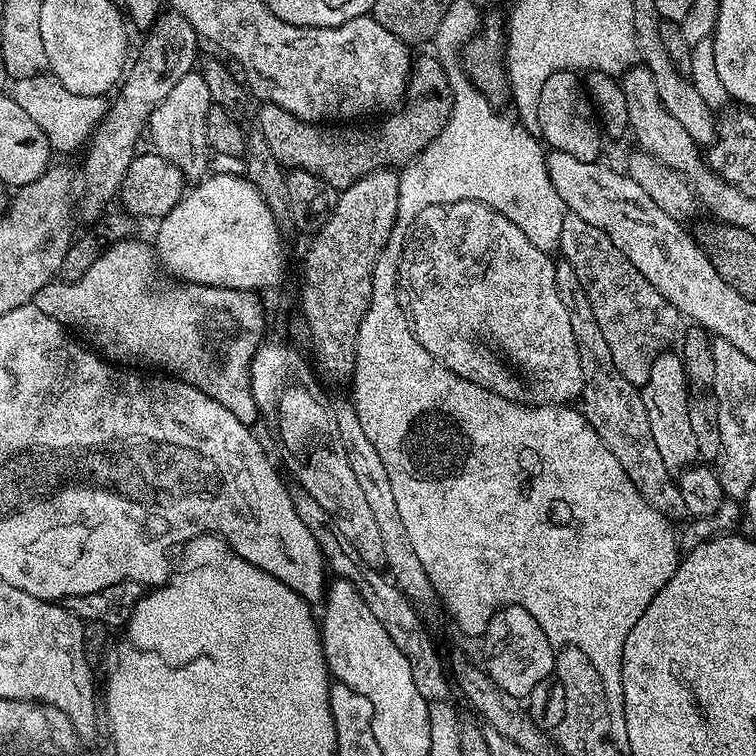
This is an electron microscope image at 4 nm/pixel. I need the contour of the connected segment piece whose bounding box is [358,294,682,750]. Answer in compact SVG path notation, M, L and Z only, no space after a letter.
M373 294L370 306L362 318L360 335L358 337L358 380L360 376L360 404L358 411L362 430L366 430L366 438L374 442L374 450L382 457L386 465L386 475L390 477L390 486L394 490L394 498L406 525L406 535L414 546L414 554L418 554L418 562L422 562L422 570L432 580L432 585L440 595L443 607L452 615L452 620L468 636L483 637L488 629L492 615L499 608L509 608L511 604L522 606L536 619L538 626L546 634L553 646L567 646L582 650L590 662L594 662L594 670L602 678L602 686L606 690L608 709L610 710L610 730L612 740L617 748L627 749L626 714L624 713L624 691L622 690L622 646L626 642L626 634L634 630L634 622L646 614L646 606L670 582L677 564L682 559L678 547L678 536L672 533L673 521L663 516L657 508L650 506L646 498L630 482L626 470L622 470L622 462L610 454L610 450L598 438L598 434L590 426L583 411L572 406L553 406L542 404L516 404L512 400L502 398L493 392L487 392L477 384L464 380L450 371L444 364L439 364L429 352L418 342L418 338L410 334L410 324L407 319L400 320L402 308L399 303L380 304L380 296Z

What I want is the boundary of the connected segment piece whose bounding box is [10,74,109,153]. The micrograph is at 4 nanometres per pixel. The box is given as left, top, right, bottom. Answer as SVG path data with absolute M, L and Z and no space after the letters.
M41 74L15 81L11 85L10 95L13 100L18 102L18 106L22 106L22 110L26 110L28 117L38 126L38 130L46 136L50 146L57 153L72 152L75 148L80 147L83 149L91 141L96 128L100 125L100 120L107 114L109 106L109 101L104 96L70 94L70 90L66 90L66 86L62 86L62 82L58 82L56 77L51 74Z

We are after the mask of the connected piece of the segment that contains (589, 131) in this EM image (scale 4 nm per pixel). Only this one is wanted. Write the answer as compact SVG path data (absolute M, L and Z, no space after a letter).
M559 72L546 78L542 94L538 94L539 135L551 151L570 154L570 158L591 164L601 159L602 129L596 110L588 98L585 81L578 77L576 72Z

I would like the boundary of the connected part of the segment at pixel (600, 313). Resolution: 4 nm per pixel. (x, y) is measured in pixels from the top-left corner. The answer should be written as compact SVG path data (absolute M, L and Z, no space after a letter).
M571 214L565 215L560 235L559 255L572 267L578 282L584 284L586 294L590 298L590 306L594 310L594 318L598 318L598 326L606 338L606 346L610 346L610 354L614 357L614 366L626 378L626 382L637 386L644 385L650 378L650 368L664 352L669 351L672 339L676 336L676 327L682 323L682 317L671 302L662 298L642 274L638 274L638 266L610 242L610 238L598 226L590 226L590 222L582 222L582 218Z

